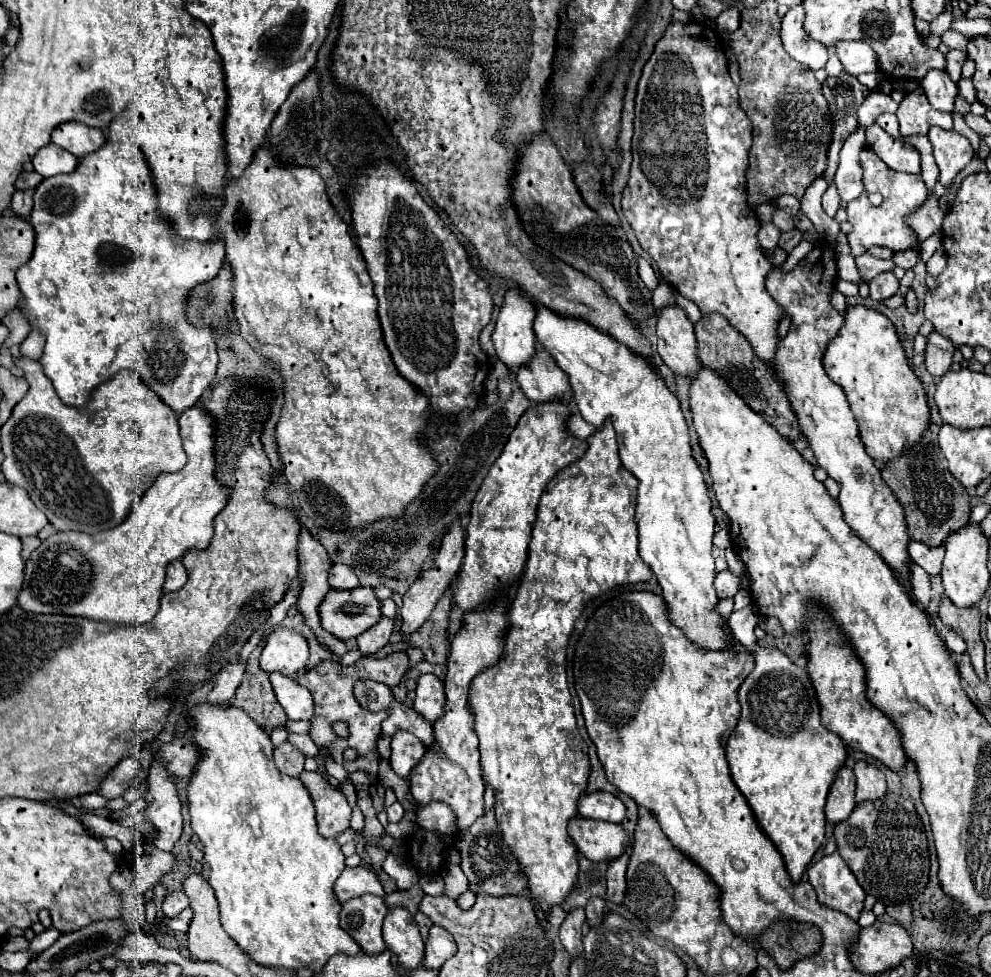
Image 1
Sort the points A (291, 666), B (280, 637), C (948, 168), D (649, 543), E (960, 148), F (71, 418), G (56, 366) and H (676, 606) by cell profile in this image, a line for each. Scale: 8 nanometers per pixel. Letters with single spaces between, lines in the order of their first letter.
A B
C E
D H
F
G

